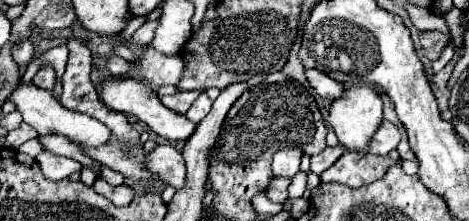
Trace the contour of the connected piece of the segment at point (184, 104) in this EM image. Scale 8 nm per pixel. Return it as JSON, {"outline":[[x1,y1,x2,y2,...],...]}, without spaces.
{"outline":[[180,92,176,96,160,96,160,102,178,114,184,114,196,98,198,98,198,92]]}

